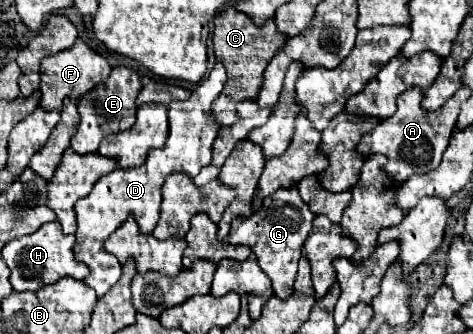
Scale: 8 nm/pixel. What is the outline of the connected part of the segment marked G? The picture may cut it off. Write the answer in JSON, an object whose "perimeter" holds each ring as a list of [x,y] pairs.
{"perimeter":[[[297,183],[289,187],[277,189],[271,197],[263,201],[259,211],[255,211],[251,217],[235,217],[231,221],[231,233],[229,243],[233,245],[249,245],[253,253],[257,255],[259,267],[265,271],[265,275],[273,283],[273,293],[281,299],[291,297],[293,283],[297,275],[297,261],[301,257],[303,241],[307,239],[311,227],[313,227],[315,215],[307,207],[307,203],[299,197]]]}

